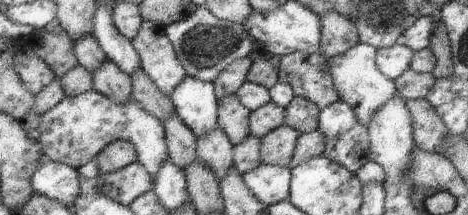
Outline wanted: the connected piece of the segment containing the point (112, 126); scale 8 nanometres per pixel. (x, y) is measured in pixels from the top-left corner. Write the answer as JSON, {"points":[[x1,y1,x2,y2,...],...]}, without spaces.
{"points":[[90,90,76,97,65,97,55,108,40,115,39,122,37,141,46,158,76,170,118,140,134,146,137,163,142,164,152,177,168,159,163,123,132,98,126,104,117,104,104,94]]}

